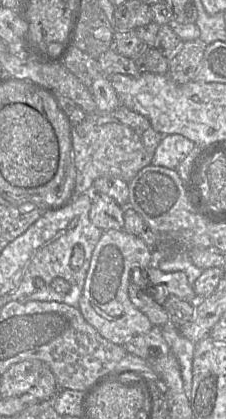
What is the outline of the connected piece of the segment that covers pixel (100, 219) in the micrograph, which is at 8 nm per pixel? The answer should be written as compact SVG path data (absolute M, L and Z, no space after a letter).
M92 193L90 220L101 231L123 230L123 208L103 193Z

